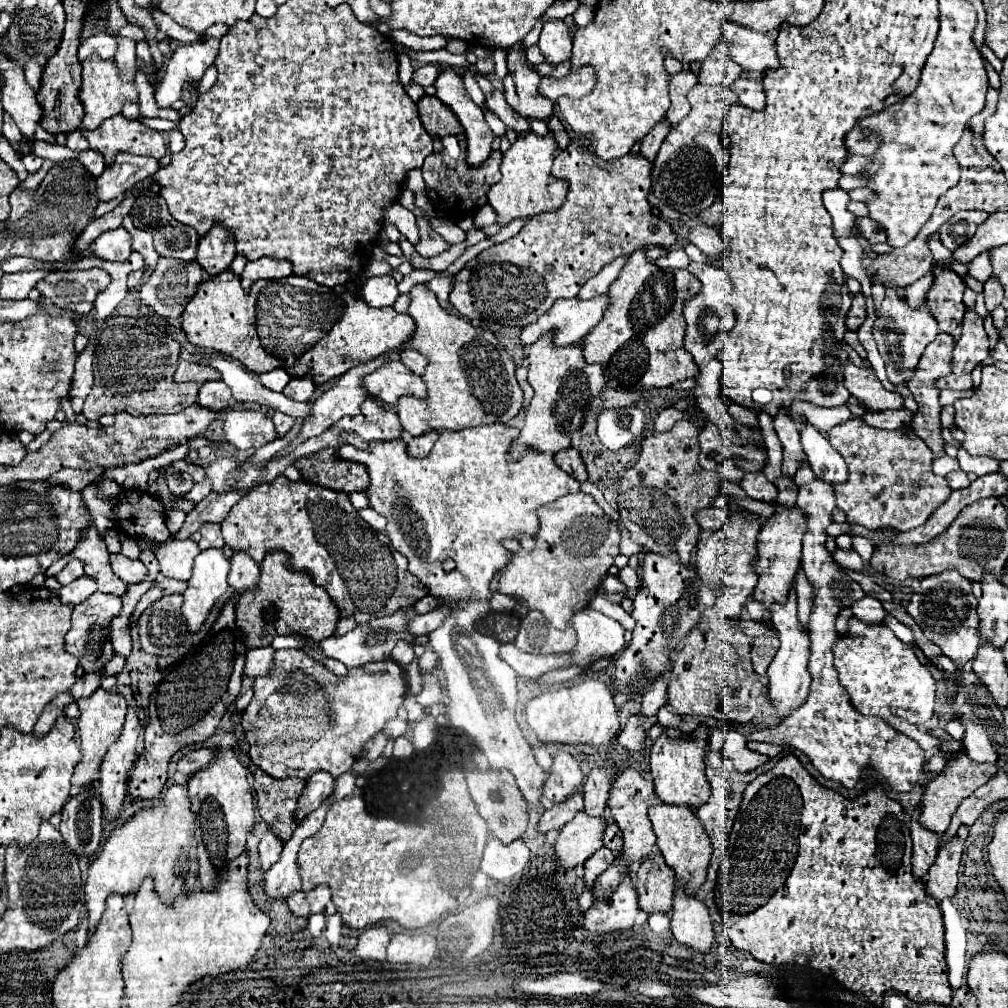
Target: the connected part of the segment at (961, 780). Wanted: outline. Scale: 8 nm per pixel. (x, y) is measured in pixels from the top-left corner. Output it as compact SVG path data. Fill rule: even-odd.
M959 753L959 757L953 759L951 765L947 765L943 777L937 777L935 781L929 781L925 785L925 793L923 793L923 801L921 801L919 823L925 829L941 835L947 829L947 825L951 821L951 815L957 811L957 807L961 805L961 801L967 799L975 789L979 789L981 785L985 785L995 773L997 773L995 765L979 765L979 763L971 761L967 757L967 753Z

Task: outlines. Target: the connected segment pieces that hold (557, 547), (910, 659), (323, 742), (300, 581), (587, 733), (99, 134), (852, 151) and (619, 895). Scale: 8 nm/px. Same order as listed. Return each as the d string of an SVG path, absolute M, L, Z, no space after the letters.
M581 491L567 493L551 505L539 507L537 517L539 529L533 535L535 549L527 551L521 547L519 551L509 551L509 559L501 567L497 589L503 595L523 601L527 609L541 611L553 627L567 629L571 617L591 603L609 567L621 553L619 525L603 523L603 519L607 519L603 509L591 495Z
M851 617L847 633L843 637L839 635L831 651L835 655L833 665L839 673L839 683L859 713L881 719L897 715L913 725L921 725L933 717L935 679L917 659L915 651L901 643L887 625L867 625Z
M301 649L277 651L275 673L267 677L257 677L253 689L255 697L241 717L241 727L249 743L251 761L273 779L307 779L317 771L327 771L333 777L343 775L361 757L365 741L379 733L385 723L397 715L397 709L407 695L403 671L391 659L381 663L367 663L359 669L351 669L351 673L345 677L335 677Z
M281 551L267 555L261 567L259 589L255 589L255 593L243 593L235 605L235 621L249 649L267 647L277 635L301 635L305 639L323 641L335 631L339 613L335 613L327 591L315 587L307 573L295 573L287 569L285 563L287 555Z
M593 677L575 687L549 689L543 687L541 693L527 705L527 725L533 729L541 743L569 743L569 745L593 745L605 749L611 739L621 731L617 709L609 687Z
M123 115L111 117L99 125L99 129L85 135L91 149L99 151L105 159L105 165L113 165L117 153L131 155L149 155L163 159L167 155L167 145L163 133L149 129L143 123L127 121Z
M851 129L845 135L845 147L849 151L849 155L871 155L871 149L875 149L875 141L867 141L867 137L863 137L863 133L859 133L859 129Z
M627 877L627 881L623 881L623 885L619 885L619 889L615 889L615 893L609 893L607 897L603 897L603 901L599 901L599 905L593 905L585 917L583 917L583 929L591 931L591 933L613 933L613 931L627 931L635 925L635 919L639 915L639 905L637 905L637 891L633 889L633 879Z

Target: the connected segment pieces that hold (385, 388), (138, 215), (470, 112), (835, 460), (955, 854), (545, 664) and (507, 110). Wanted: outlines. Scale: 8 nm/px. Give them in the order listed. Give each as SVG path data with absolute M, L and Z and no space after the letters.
M387 361L381 369L365 377L365 389L369 395L379 397L389 407L395 407L399 397L413 395L419 399L427 397L427 387L423 379L411 373L401 361Z
M145 193L135 199L135 205L129 213L133 217L133 225L137 229L149 231L155 241L155 251L161 257L173 257L181 261L195 261L197 253L197 233L187 229L185 225L179 225L169 209L163 197L159 193Z
M443 69L435 81L435 89L437 99L441 99L441 103L445 103L463 125L467 141L467 165L483 165L491 153L493 131L489 129L483 111L467 97L467 91L463 89L463 77L451 69Z
M799 425L801 427L801 443L803 443L803 451L809 459L809 465L815 473L815 477L819 477L821 481L829 483L829 485L839 485L839 483L847 483L847 465L843 461L843 457L839 457L839 453L835 453L835 449L831 449L829 441L817 431L811 429L811 425Z
M959 829L955 835L955 841L951 845L945 845L937 853L935 865L929 869L927 881L925 881L925 891L939 903L943 899L951 899L957 889L957 871L959 871L959 861L963 853L963 843L967 839L967 829Z
M507 643L507 645L501 645L501 657L505 659L507 665L511 665L517 675L521 677L539 677L547 671L553 671L553 669L561 669L563 665L567 665L567 661L571 659L571 653L567 655L529 655L529 653L523 653L519 651L515 645Z
M493 91L493 95L487 97L487 105L489 105L489 109L507 125L507 129L515 131L517 135L523 135L523 133L529 133L529 131L531 131L529 121L523 119L523 117L519 117L519 113L515 113L515 111L507 105L503 93Z

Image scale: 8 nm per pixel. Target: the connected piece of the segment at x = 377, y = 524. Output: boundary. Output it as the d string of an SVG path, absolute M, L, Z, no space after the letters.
M367 507L367 509L361 509L359 511L359 515L375 529L375 531L385 531L385 525L387 525L387 517L383 517L383 515L379 515L375 509L371 509L371 507Z

